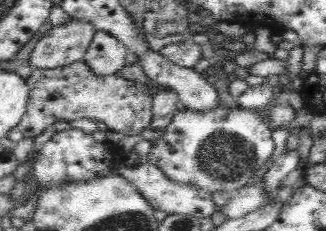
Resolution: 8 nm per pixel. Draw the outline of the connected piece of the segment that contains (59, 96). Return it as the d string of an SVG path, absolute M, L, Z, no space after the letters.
M83 60L72 61L59 68L35 68L26 79L29 88L24 114L16 125L24 137L35 138L48 126L60 119L67 121L91 118L102 121L108 129L138 135L150 122L152 98L149 88L123 77L107 75L94 77Z

